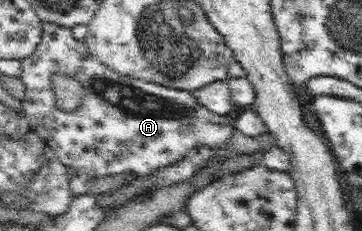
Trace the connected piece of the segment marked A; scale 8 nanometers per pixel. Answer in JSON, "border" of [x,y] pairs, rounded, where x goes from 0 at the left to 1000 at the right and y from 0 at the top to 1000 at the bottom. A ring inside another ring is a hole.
{"border":[[[138,95],[119,100],[116,173],[110,173],[110,186],[113,190],[105,190],[105,208],[99,208],[99,225],[55,264],[55,303],[61,307],[55,312],[55,338],[61,338],[69,372],[69,420],[61,442],[64,485],[69,489],[69,506],[80,519],[80,541],[88,563],[99,567],[110,593],[116,593],[116,606],[127,615],[130,636],[146,654],[152,675],[157,675],[157,688],[171,701],[177,719],[188,719],[207,736],[210,758],[193,775],[191,797],[193,831],[204,848],[238,835],[246,810],[243,788],[260,766],[273,771],[307,753],[337,753],[343,745],[376,745],[381,758],[414,758],[425,749],[434,727],[486,706],[497,688],[511,684],[536,632],[564,628],[575,632],[580,645],[610,645],[633,623],[641,580],[646,580],[646,519],[630,519],[624,498],[597,494],[594,485],[575,476],[566,459],[558,459],[528,394],[461,381],[442,364],[423,364],[390,342],[370,342],[359,329],[315,316],[304,290],[293,290],[290,277],[282,277],[262,242],[251,238],[235,173],[204,169],[202,134],[193,117],[171,117]],[[152,320],[182,320],[185,329],[204,338],[221,368],[227,368],[227,377],[232,377],[235,411],[227,420],[215,468],[207,468],[196,489],[174,481],[152,446],[146,385],[141,381],[141,346]]]}

